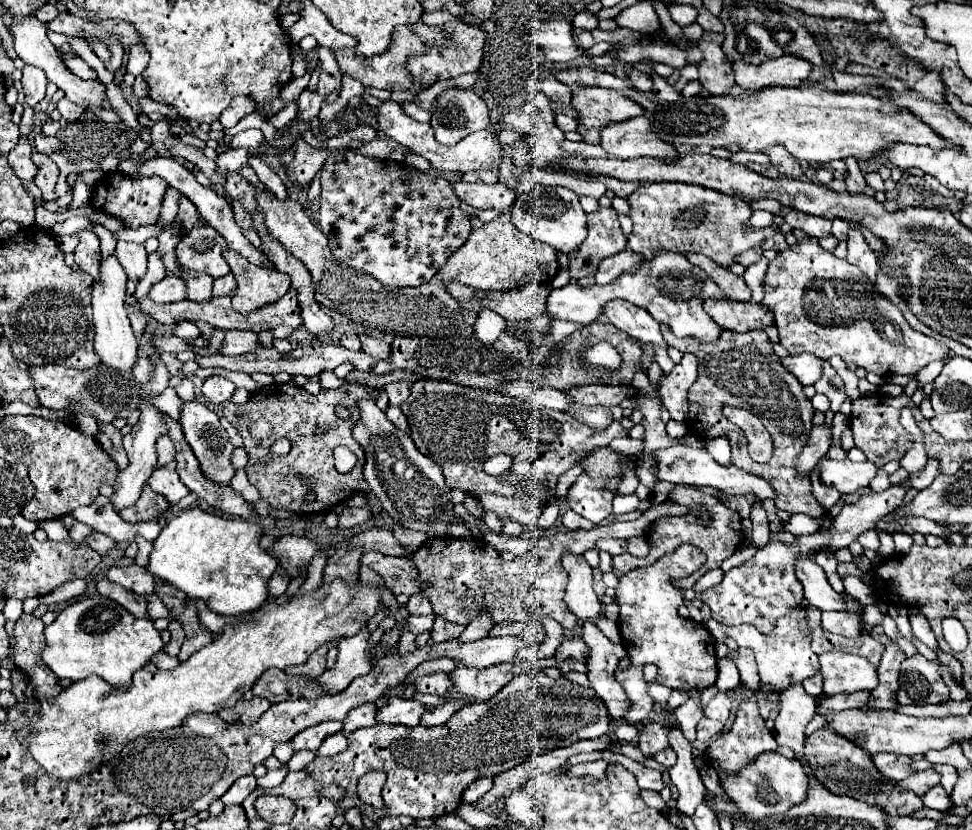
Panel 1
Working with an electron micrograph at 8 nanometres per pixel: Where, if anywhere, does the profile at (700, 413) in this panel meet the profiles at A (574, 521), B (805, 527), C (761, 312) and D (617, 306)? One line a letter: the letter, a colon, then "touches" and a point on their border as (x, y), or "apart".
A: apart
B: touches (807, 515)
C: touches (742, 332)
D: touches (662, 336)

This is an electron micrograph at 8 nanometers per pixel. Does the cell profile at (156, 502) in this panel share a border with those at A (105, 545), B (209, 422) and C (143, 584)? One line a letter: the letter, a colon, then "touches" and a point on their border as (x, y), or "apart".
A: apart
B: apart
C: apart

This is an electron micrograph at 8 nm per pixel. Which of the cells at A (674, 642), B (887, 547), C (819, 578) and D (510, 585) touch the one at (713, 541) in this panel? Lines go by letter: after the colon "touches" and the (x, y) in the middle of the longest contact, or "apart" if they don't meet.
A: touches (669, 553)
B: apart
C: apart
D: touches (668, 514)

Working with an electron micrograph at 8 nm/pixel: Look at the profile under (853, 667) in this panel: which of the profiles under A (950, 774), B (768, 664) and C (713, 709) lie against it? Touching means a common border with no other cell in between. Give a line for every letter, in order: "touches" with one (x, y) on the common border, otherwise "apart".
A: apart
B: touches (819, 663)
C: apart

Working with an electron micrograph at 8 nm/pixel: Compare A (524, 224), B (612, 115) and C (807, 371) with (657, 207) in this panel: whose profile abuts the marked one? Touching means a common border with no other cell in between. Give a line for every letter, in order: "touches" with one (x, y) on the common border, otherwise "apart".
A: apart
B: apart
C: apart

